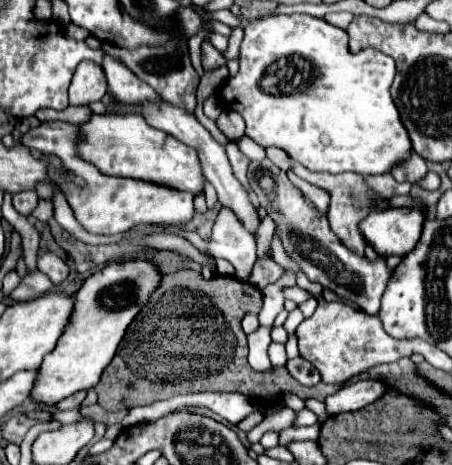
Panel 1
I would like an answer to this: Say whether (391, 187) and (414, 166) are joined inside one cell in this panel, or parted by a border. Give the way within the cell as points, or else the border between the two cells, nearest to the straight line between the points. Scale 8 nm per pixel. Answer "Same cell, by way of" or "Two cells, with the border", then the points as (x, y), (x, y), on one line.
Two cells, with the border (390, 173), (392, 174), (396, 182), (411, 182), (415, 186)

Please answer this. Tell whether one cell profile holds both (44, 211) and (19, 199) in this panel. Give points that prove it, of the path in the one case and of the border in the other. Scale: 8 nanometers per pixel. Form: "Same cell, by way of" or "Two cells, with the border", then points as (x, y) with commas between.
Two cells, with the border (32, 218), (31, 213), (36, 209), (39, 203), (39, 199)

